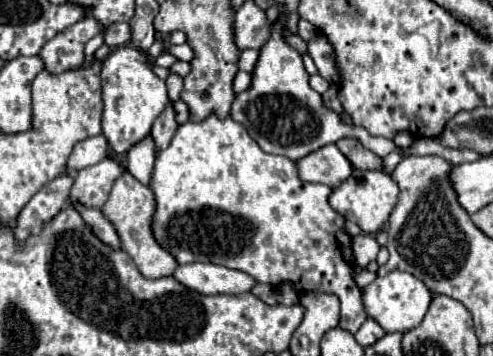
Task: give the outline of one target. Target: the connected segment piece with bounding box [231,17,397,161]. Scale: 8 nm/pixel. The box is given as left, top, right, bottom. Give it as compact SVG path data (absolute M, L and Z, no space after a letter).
M277 17L269 27L269 39L259 49L259 59L251 73L251 87L243 93L237 93L231 105L231 117L247 127L249 135L259 143L259 147L265 153L283 155L291 161L297 161L299 157L305 157L307 153L317 151L319 147L335 143L343 137L361 141L363 147L379 157L385 157L393 149L397 149L391 139L373 137L365 127L343 123L337 113L323 105L321 95L309 85L309 73L303 67L301 53L297 53L285 41L283 29L285 23L281 17Z

